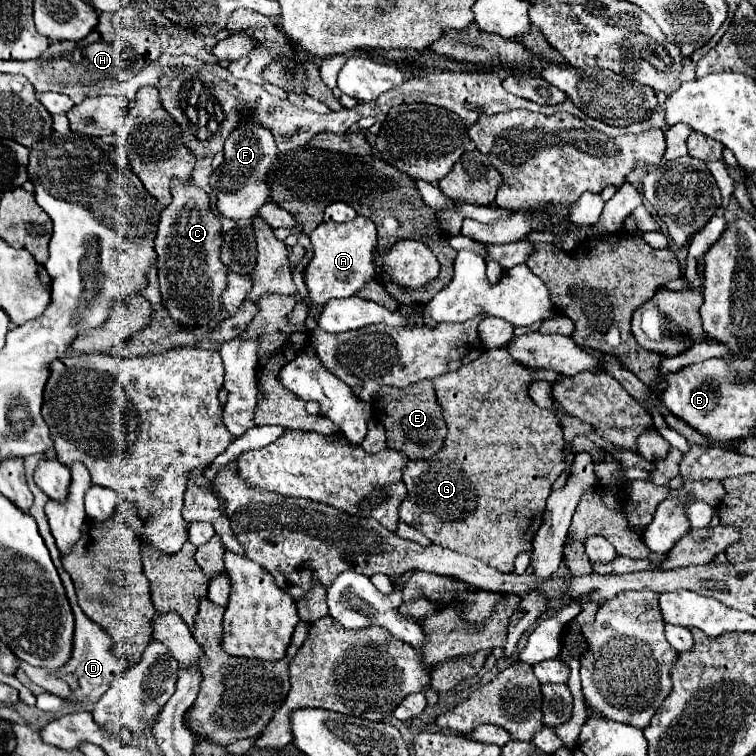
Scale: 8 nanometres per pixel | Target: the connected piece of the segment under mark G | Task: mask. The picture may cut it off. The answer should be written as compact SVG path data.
M505 347L489 349L465 367L431 379L447 423L447 435L437 455L421 461L409 459L405 463L403 483L407 487L407 497L399 505L401 521L423 531L435 545L473 555L501 573L511 573L515 557L531 549L533 537L541 525L547 501L547 477L553 477L553 465L565 461L567 447L575 453L593 447L587 437L575 437L571 443L565 441L557 417L537 407L529 397L529 385L533 381L555 383L557 379L561 379L561 375L555 371L541 369L533 373L521 367L511 359Z

